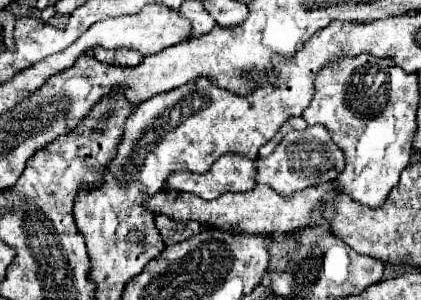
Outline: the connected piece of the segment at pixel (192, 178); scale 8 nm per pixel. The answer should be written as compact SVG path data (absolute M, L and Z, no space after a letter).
M226 154L204 174L176 172L166 180L166 188L190 192L204 200L214 200L226 192L248 192L256 186L256 158Z

